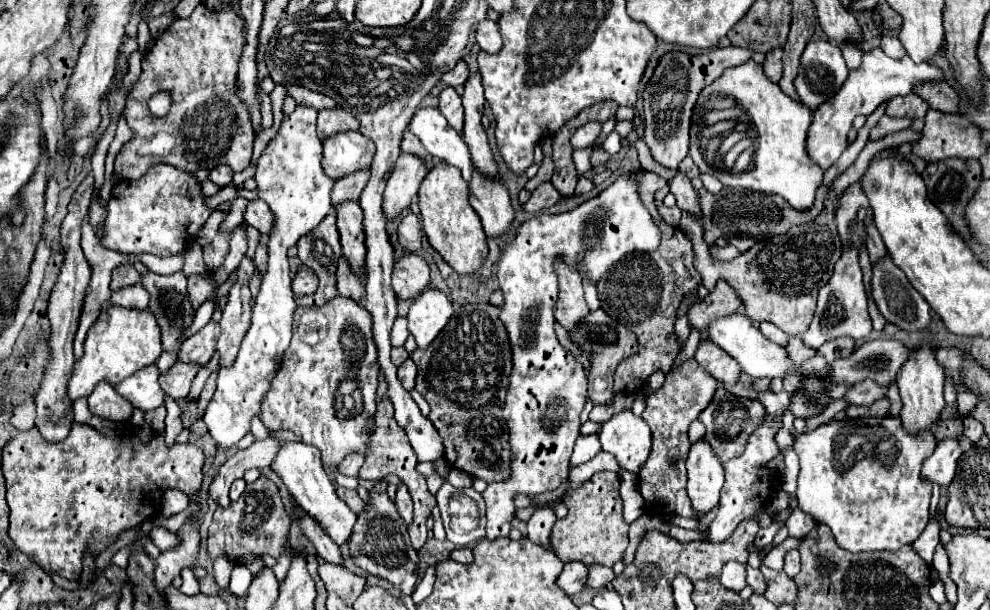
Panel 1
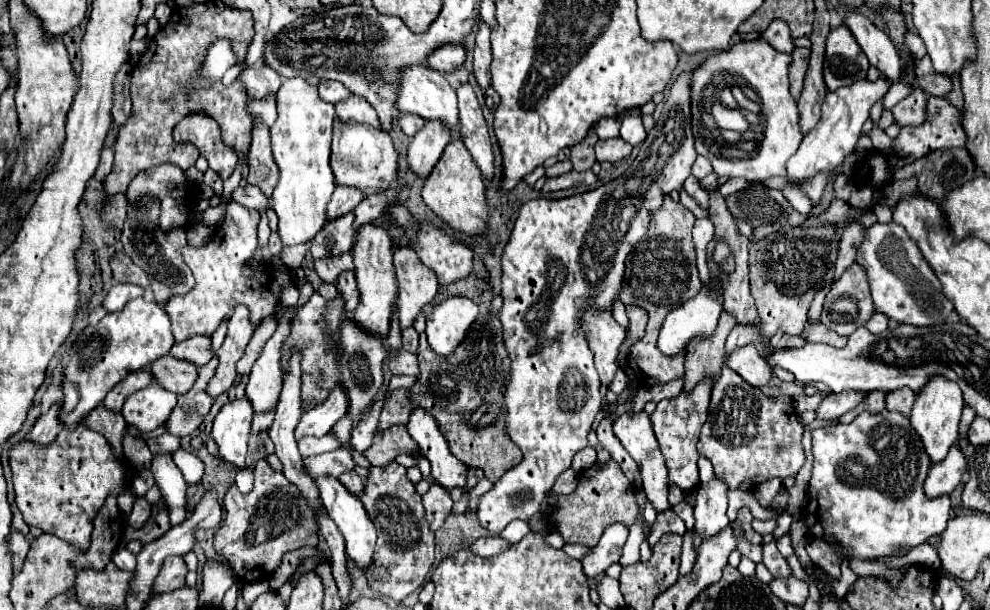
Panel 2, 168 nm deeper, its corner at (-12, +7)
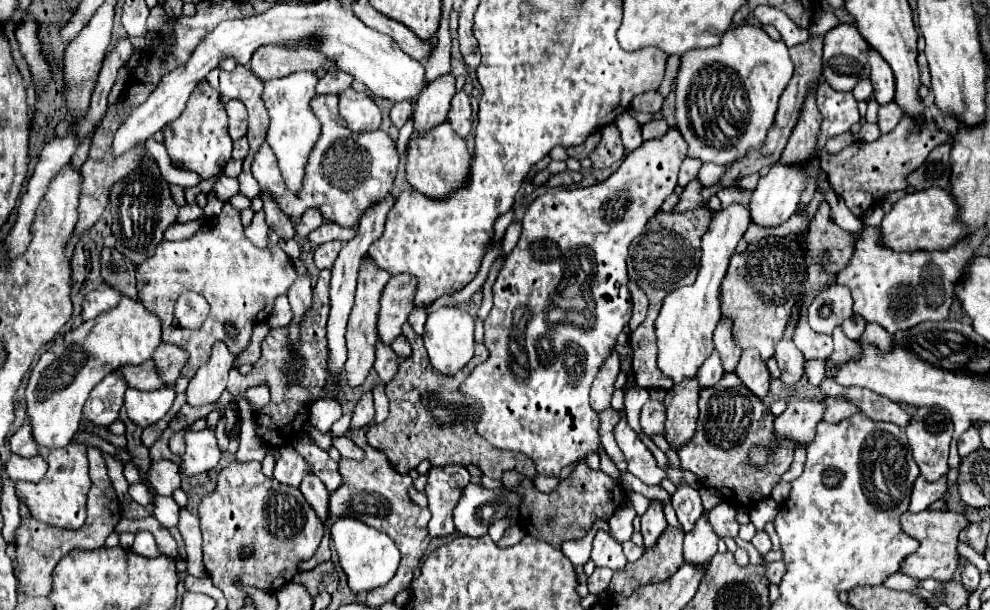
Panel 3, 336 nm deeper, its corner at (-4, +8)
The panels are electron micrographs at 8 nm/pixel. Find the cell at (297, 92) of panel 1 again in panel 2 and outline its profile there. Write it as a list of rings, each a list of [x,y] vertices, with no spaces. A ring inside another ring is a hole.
[[[321,79],[317,87],[319,87],[319,97],[327,103],[333,103],[333,105],[339,103],[339,101],[345,101],[351,95],[351,91],[347,87],[343,87],[339,81]]]

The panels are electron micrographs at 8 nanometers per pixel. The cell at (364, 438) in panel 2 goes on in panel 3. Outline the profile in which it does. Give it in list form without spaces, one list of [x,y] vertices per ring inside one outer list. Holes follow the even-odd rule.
[[[365,392],[361,396],[361,400],[359,400],[359,404],[355,406],[351,428],[361,428],[365,424],[371,424],[373,422],[373,416],[375,416],[375,410],[373,410],[373,394],[371,392]]]

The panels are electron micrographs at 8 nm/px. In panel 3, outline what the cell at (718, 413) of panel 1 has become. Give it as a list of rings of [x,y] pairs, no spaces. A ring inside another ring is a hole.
[[[725,374],[717,386],[703,388],[699,398],[699,420],[693,440],[679,450],[683,470],[691,470],[703,486],[715,488],[727,504],[753,506],[763,498],[769,498],[773,486],[781,480],[781,474],[789,470],[793,462],[793,444],[785,442],[775,460],[765,468],[749,468],[745,462],[753,444],[773,444],[773,420],[769,408],[741,384],[737,374]]]

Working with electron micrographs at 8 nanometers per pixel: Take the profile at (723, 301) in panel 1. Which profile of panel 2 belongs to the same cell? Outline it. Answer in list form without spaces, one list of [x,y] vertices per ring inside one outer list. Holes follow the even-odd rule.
[[[721,311],[719,325],[713,337],[705,337],[705,341],[691,341],[685,357],[685,391],[691,391],[705,375],[717,377],[723,367],[725,357],[725,339],[735,327],[735,317],[731,313]]]

